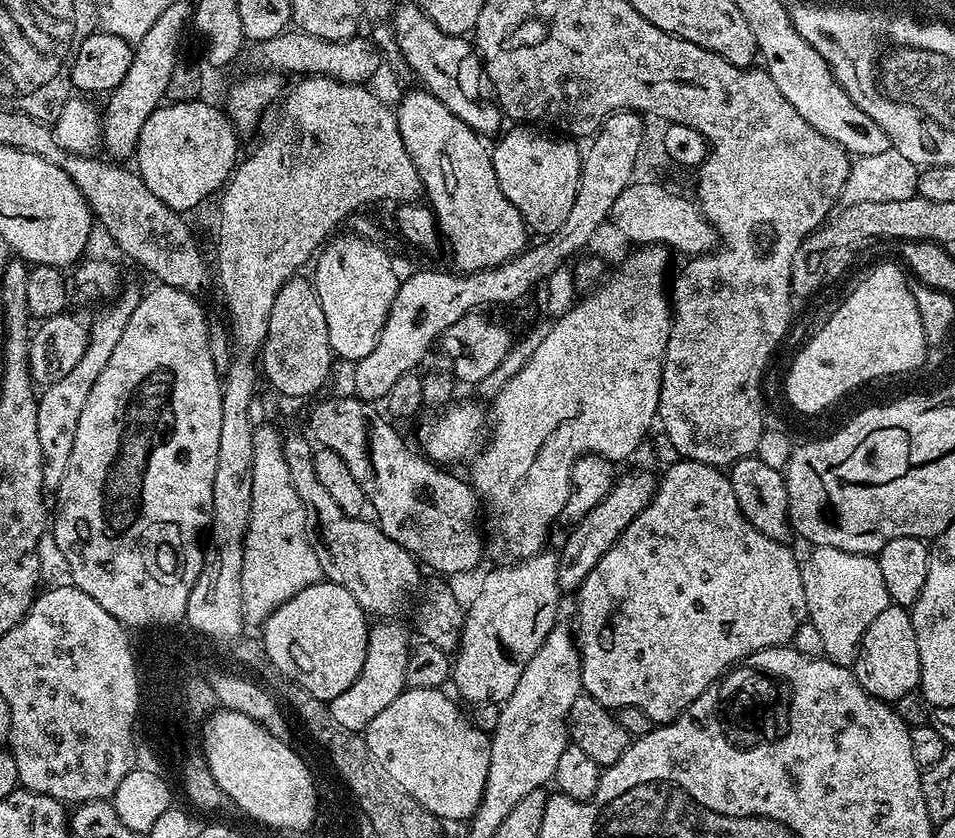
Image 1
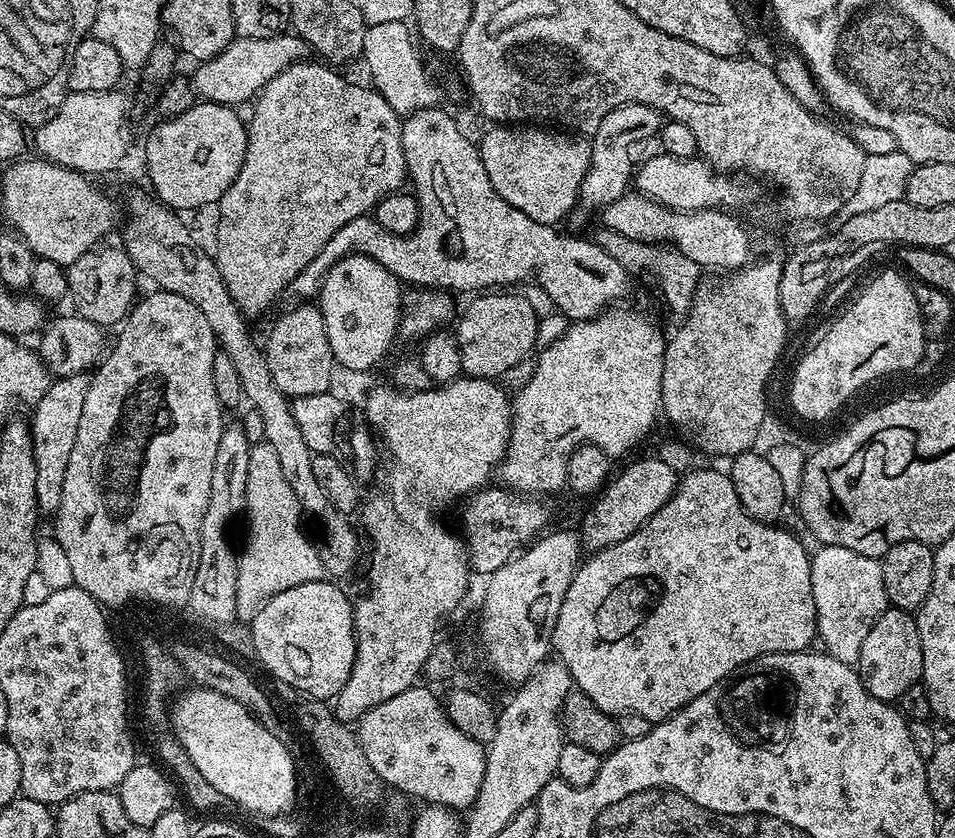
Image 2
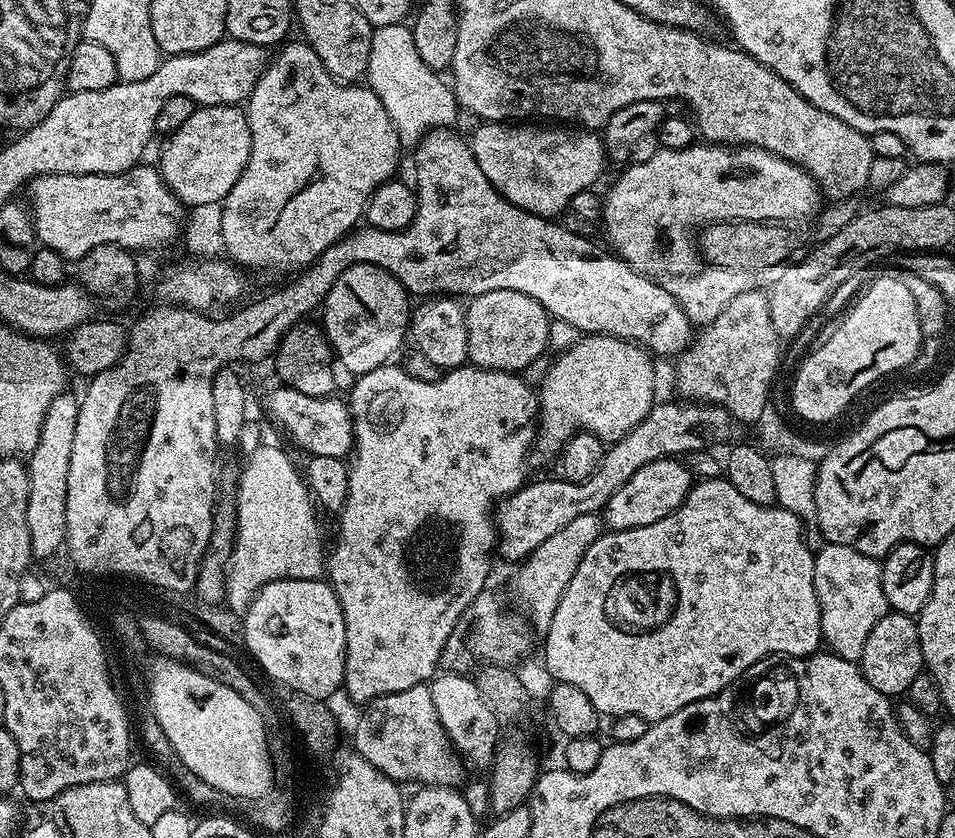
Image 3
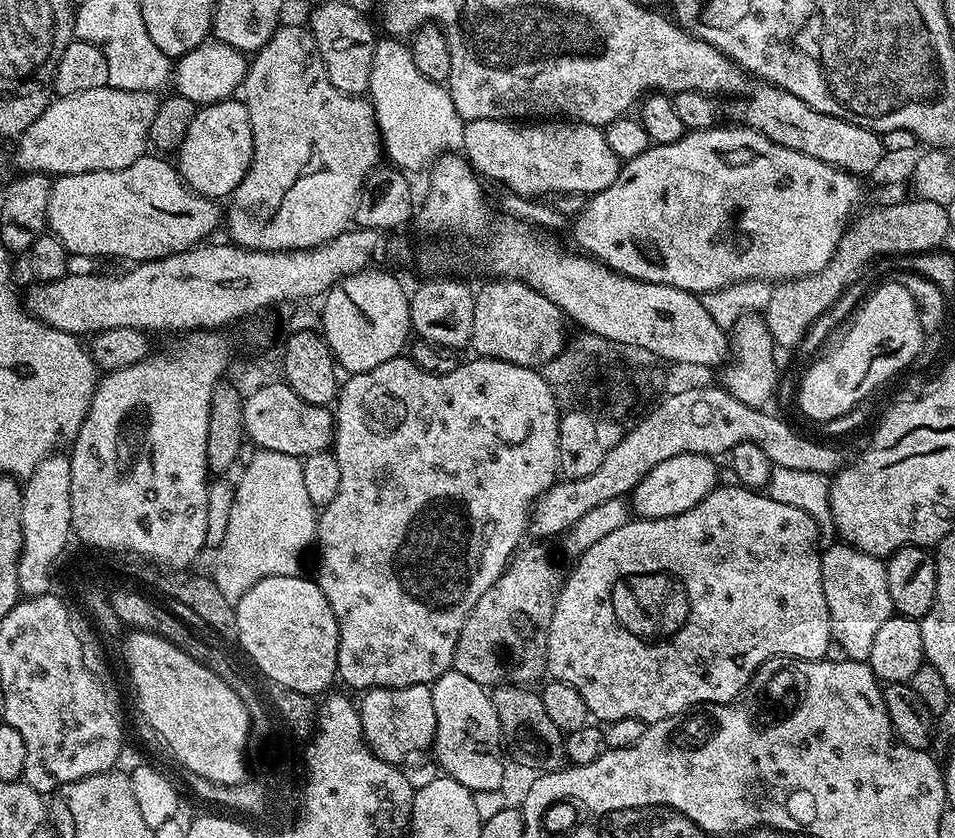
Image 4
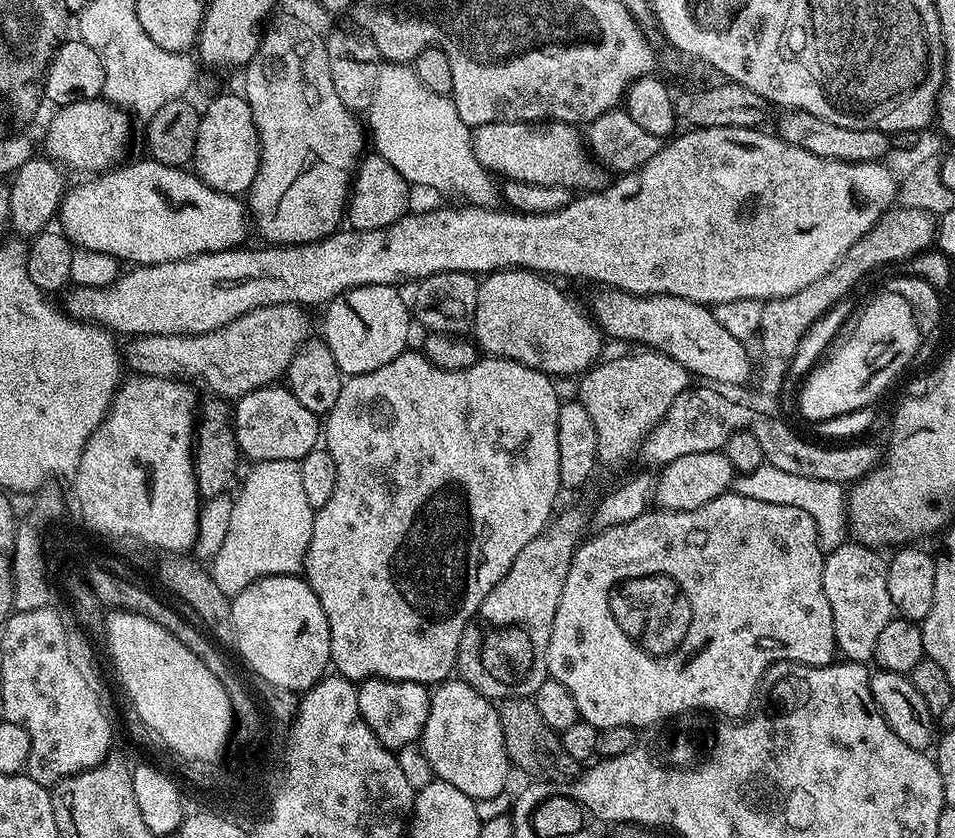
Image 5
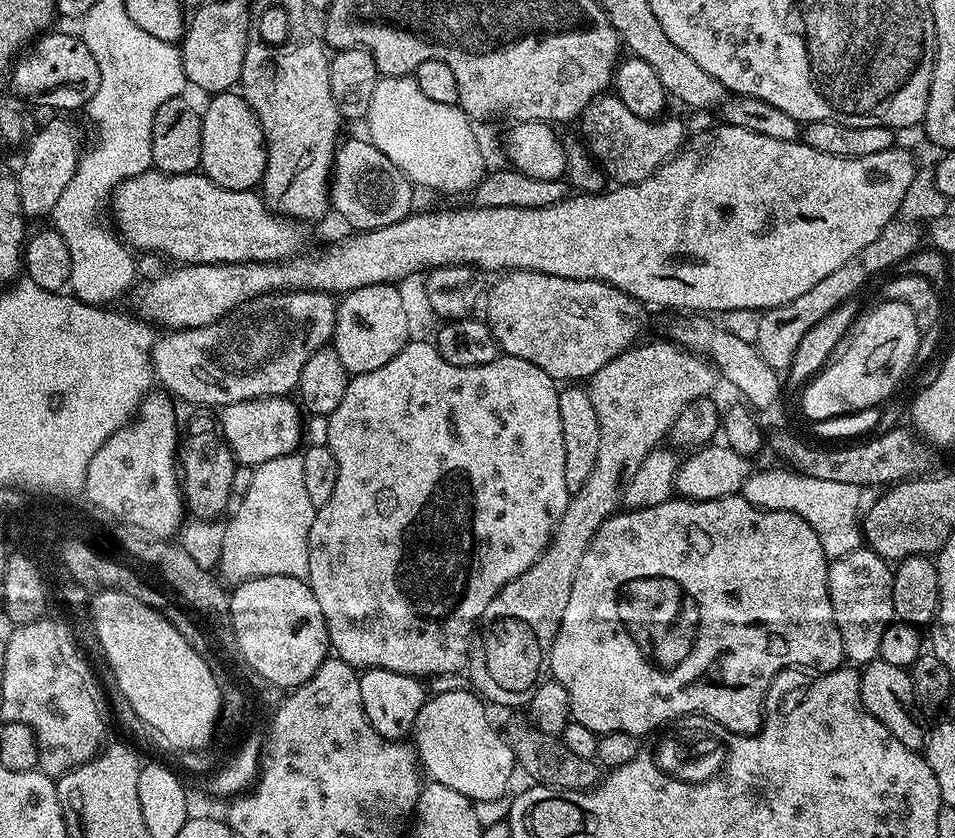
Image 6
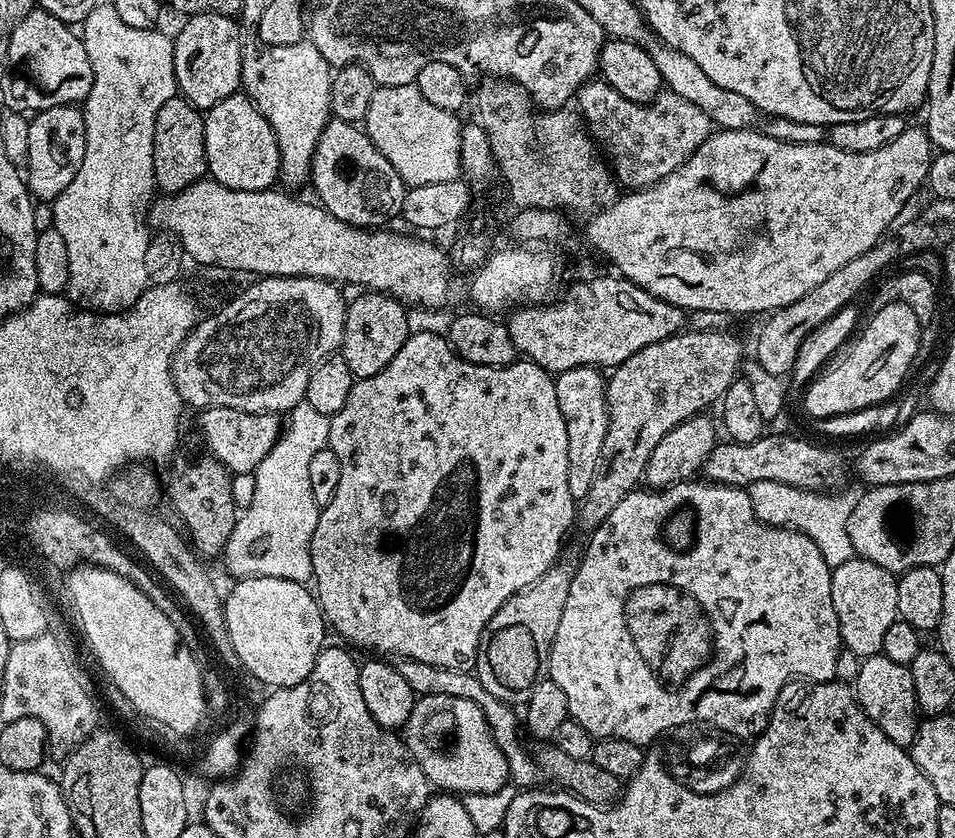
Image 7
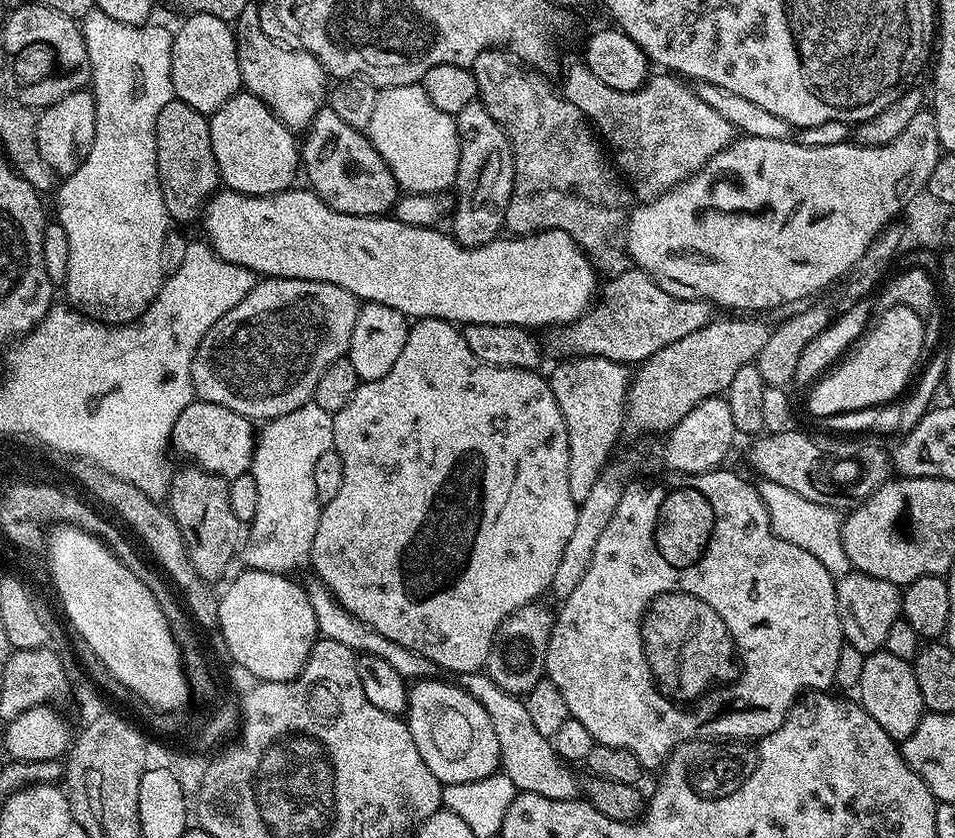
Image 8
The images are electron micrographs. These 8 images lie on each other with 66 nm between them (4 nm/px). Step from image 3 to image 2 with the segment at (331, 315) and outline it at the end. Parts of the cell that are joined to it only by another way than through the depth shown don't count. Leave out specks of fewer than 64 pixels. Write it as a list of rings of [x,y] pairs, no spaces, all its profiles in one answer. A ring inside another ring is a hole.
[[[343,256],[326,274],[318,307],[326,322],[333,361],[352,372],[372,368],[392,348],[402,315],[402,284],[369,256]]]

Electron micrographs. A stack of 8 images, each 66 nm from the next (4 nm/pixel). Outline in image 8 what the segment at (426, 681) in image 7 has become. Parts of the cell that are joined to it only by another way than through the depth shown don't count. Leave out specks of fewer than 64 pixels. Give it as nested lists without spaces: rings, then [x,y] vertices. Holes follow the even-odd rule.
[[[318,578],[303,581],[304,592],[310,598],[310,606],[314,609],[314,618],[316,619],[316,631],[323,639],[330,642],[342,642],[360,656],[373,656],[374,658],[383,658],[383,660],[393,668],[397,674],[402,674],[406,682],[415,682],[418,680],[435,680],[441,675],[442,670],[430,658],[426,658],[422,653],[410,650],[406,646],[398,646],[398,642],[390,642],[384,634],[378,634],[376,630],[368,624],[364,624],[354,614],[347,610],[332,597],[332,592]],[[487,671],[461,672],[458,676],[461,688],[466,689],[490,714],[490,722],[494,726],[494,734],[498,734],[500,747],[500,768],[504,772],[503,779],[515,789],[517,793],[533,792],[542,798],[555,800],[575,800],[581,791],[582,784],[571,767],[552,748],[551,739],[538,730],[534,730],[530,713],[526,711],[523,699],[512,696],[502,690],[494,678],[488,676]]]

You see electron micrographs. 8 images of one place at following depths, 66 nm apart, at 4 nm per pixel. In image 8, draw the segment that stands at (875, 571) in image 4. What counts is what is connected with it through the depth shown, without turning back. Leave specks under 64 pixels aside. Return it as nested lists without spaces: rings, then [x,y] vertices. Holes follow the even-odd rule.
[[[850,571],[836,580],[836,601],[838,602],[840,625],[844,631],[847,647],[849,649],[857,648],[860,654],[881,651],[886,642],[886,633],[890,631],[890,626],[894,626],[894,622],[901,619],[902,616],[901,589],[890,581],[883,581],[882,578],[871,577],[870,574],[860,571]]]

